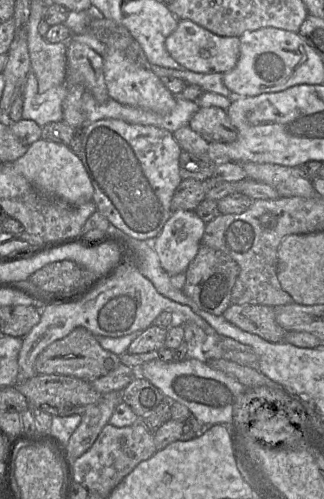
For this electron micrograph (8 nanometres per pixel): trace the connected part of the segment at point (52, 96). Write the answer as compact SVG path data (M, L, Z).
M31 70L24 86L22 118L33 120L41 127L61 121L63 120L62 104L66 96L65 83L39 93L37 78Z

